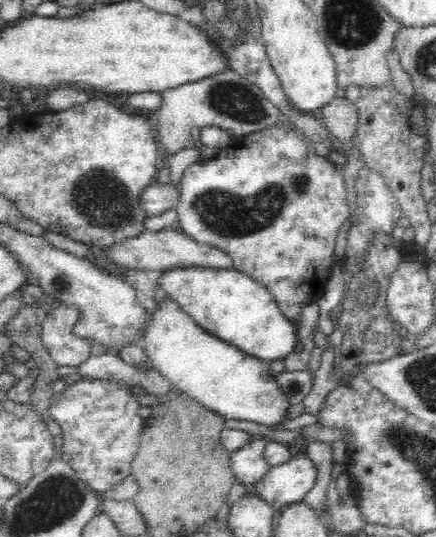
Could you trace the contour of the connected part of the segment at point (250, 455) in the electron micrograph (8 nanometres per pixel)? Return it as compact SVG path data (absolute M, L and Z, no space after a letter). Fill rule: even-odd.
M253 435L251 443L237 451L230 452L231 468L233 468L237 482L255 484L267 475L271 465L263 457L266 441L263 435Z

